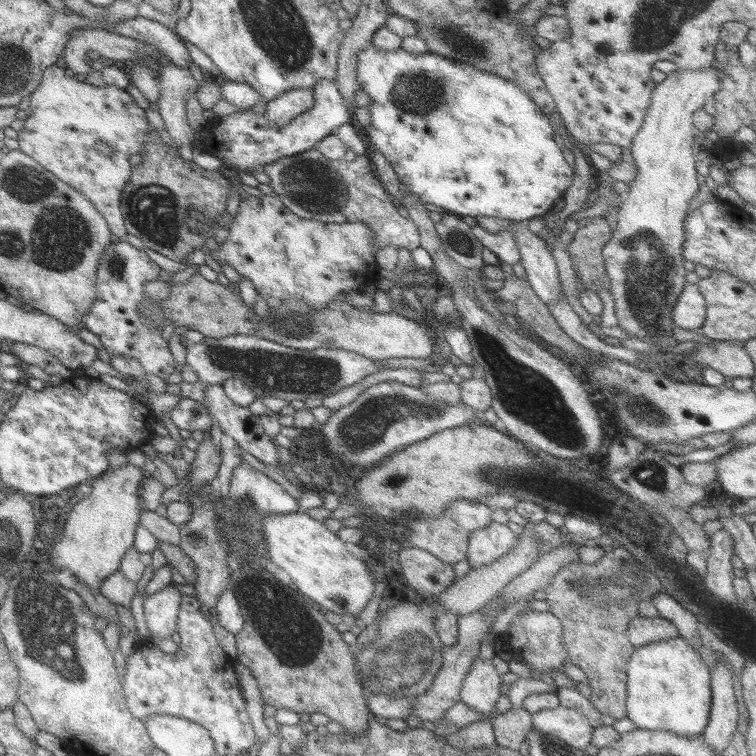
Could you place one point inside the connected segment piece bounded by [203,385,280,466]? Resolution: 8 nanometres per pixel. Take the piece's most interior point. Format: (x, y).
(242, 426)

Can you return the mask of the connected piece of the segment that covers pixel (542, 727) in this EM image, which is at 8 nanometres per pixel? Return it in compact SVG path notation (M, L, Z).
M572 708L545 709L531 714L532 728L572 748L584 751L590 744L594 724Z

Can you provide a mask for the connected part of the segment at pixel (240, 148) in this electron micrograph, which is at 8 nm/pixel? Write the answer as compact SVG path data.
M320 80L315 86L311 86L311 90L311 108L287 121L283 126L279 125L279 128L268 123L262 115L249 111L235 111L227 116L207 120L200 129L201 139L198 146L207 154L245 173L261 171L263 166L275 162L278 158L295 156L314 148L322 138L333 134L338 126L350 122L352 115L333 80Z

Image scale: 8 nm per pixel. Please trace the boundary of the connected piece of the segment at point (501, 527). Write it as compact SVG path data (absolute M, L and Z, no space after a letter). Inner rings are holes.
M491 521L469 534L465 560L471 569L479 568L501 558L515 542L517 536L506 525Z

